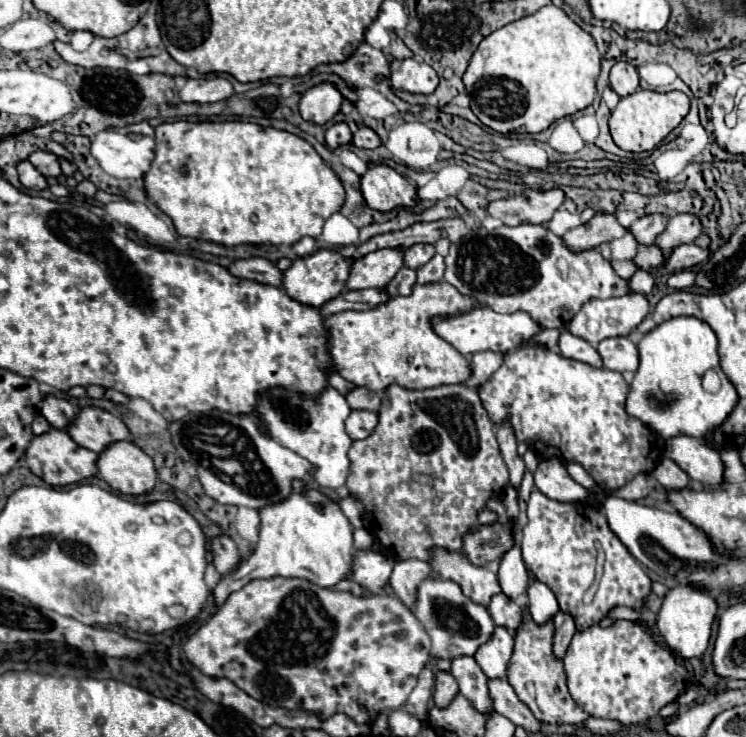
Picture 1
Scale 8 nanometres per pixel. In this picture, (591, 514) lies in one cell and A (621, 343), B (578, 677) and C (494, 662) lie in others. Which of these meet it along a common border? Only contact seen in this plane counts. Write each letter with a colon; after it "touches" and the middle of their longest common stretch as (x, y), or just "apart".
A: apart
B: touches (587, 628)
C: apart

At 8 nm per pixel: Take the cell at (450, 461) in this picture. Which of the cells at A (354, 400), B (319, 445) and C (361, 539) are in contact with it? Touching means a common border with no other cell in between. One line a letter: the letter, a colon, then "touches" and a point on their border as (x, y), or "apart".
A: touches (381, 403)
B: touches (349, 464)
C: touches (369, 533)

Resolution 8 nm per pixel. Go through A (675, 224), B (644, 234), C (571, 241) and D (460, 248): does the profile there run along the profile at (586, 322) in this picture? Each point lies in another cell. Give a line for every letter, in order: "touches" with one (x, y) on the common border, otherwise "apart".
A: apart
B: apart
C: apart
D: touches (589, 301)

